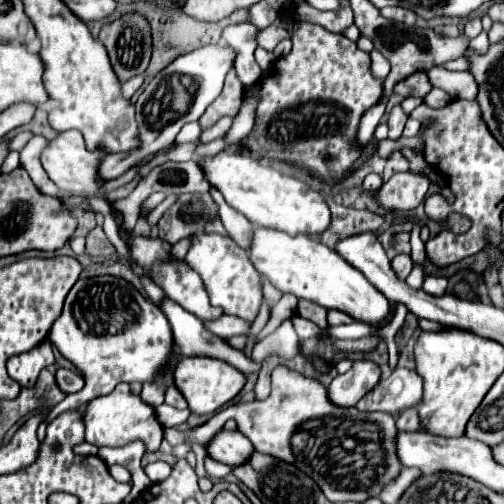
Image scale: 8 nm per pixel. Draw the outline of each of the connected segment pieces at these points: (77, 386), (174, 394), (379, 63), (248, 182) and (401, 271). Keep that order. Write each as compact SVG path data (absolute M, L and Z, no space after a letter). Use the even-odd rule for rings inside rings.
M58 369L56 371L56 383L60 387L62 393L78 393L82 387L84 387L84 379L82 375L74 373L74 371L68 371L68 369Z
M174 385L166 391L166 403L168 403L168 405L172 405L172 407L176 407L176 409L186 409L186 407L188 407L186 399L182 399L180 391L178 391Z
M372 51L370 53L372 55L372 71L374 71L374 75L378 77L378 79L386 79L386 75L390 73L390 63L388 63L388 59L380 53L380 51Z
M222 151L214 157L200 157L198 165L204 171L210 187L218 189L224 195L226 203L246 215L248 221L256 227L274 227L290 235L312 235L322 233L330 225L330 209L324 203L322 195L314 189L304 187L300 179L284 175L268 163L250 159L250 155Z
M396 255L392 259L392 269L396 271L396 275L404 281L408 277L408 273L412 271L412 259L410 255Z

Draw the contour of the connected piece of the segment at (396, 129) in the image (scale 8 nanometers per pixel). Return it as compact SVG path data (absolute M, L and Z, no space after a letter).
M394 105L388 113L388 137L390 139L400 139L402 137L402 129L404 129L404 123L406 123L408 115L402 111L400 105Z

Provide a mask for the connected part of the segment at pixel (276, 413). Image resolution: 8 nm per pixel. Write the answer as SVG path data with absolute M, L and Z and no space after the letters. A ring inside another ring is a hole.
M284 365L276 367L272 373L272 389L264 401L238 403L224 407L214 413L200 427L192 427L186 431L164 429L164 439L170 439L170 445L184 443L184 439L212 439L226 419L236 418L238 431L244 433L256 451L270 453L278 459L286 459L294 463L300 471L306 471L314 481L322 487L324 495L330 501L364 501L368 497L378 497L378 491L398 471L402 465L394 455L394 435L396 425L394 417L386 413L360 413L358 409L340 409L326 399L326 387L314 379L308 379L296 371L288 371ZM242 423L242 425L240 425ZM306 433L306 445L300 455L294 455L292 435Z

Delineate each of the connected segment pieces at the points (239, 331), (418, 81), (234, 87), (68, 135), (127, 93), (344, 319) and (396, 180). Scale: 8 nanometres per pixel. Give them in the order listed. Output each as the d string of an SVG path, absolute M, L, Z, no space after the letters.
M222 315L216 321L204 321L204 327L212 335L226 339L226 337L232 337L232 335L244 335L250 329L250 323L246 323L244 319L234 319L234 317Z
M418 71L406 79L402 79L400 83L396 83L394 87L394 93L406 97L406 95L418 95L418 97L424 97L428 91L430 91L430 81L426 79L426 73Z
M234 69L226 75L226 81L224 81L224 89L222 93L218 95L218 99L206 109L206 113L200 117L200 125L202 129L208 129L212 127L220 117L224 115L230 115L234 117L242 105L242 99L244 99L244 85L238 81Z
M64 131L58 133L42 151L40 155L40 163L44 167L44 171L48 173L48 177L56 183L58 189L66 189L72 193L96 193L102 189L104 183L98 183L98 179L94 179L94 171L98 171L98 163L100 163L102 155L94 155L94 151L88 151L84 147L84 139L80 131Z
M138 75L138 77L132 77L132 79L128 79L126 83L122 83L122 95L124 95L126 99L130 99L130 97L142 87L142 81L144 81L144 77Z
M328 309L328 325L342 325L342 323L352 323L354 319L344 313L344 311L338 311L338 309Z
M396 173L384 187L384 193L374 193L378 205L388 211L414 211L428 191L430 183L426 177L412 173Z

